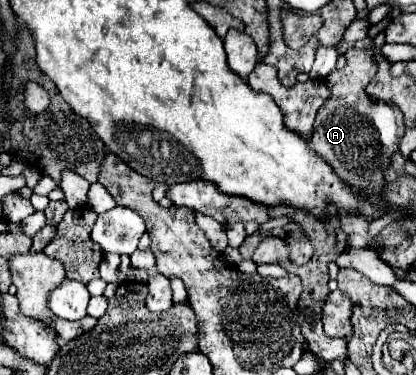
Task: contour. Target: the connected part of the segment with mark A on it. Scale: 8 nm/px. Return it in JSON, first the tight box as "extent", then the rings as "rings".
{"extent":[311,49,399,195],"rings":[[[349,49],[345,57],[347,65],[343,69],[331,71],[325,79],[327,87],[331,89],[331,97],[317,113],[311,147],[327,159],[327,163],[335,169],[339,177],[343,177],[343,181],[347,181],[355,189],[365,191],[367,195],[373,195],[381,193],[385,185],[383,171],[389,165],[389,157],[399,149],[397,111],[393,109],[393,105],[373,101],[365,93],[367,83],[377,73],[375,55],[359,55],[359,49]]]}

